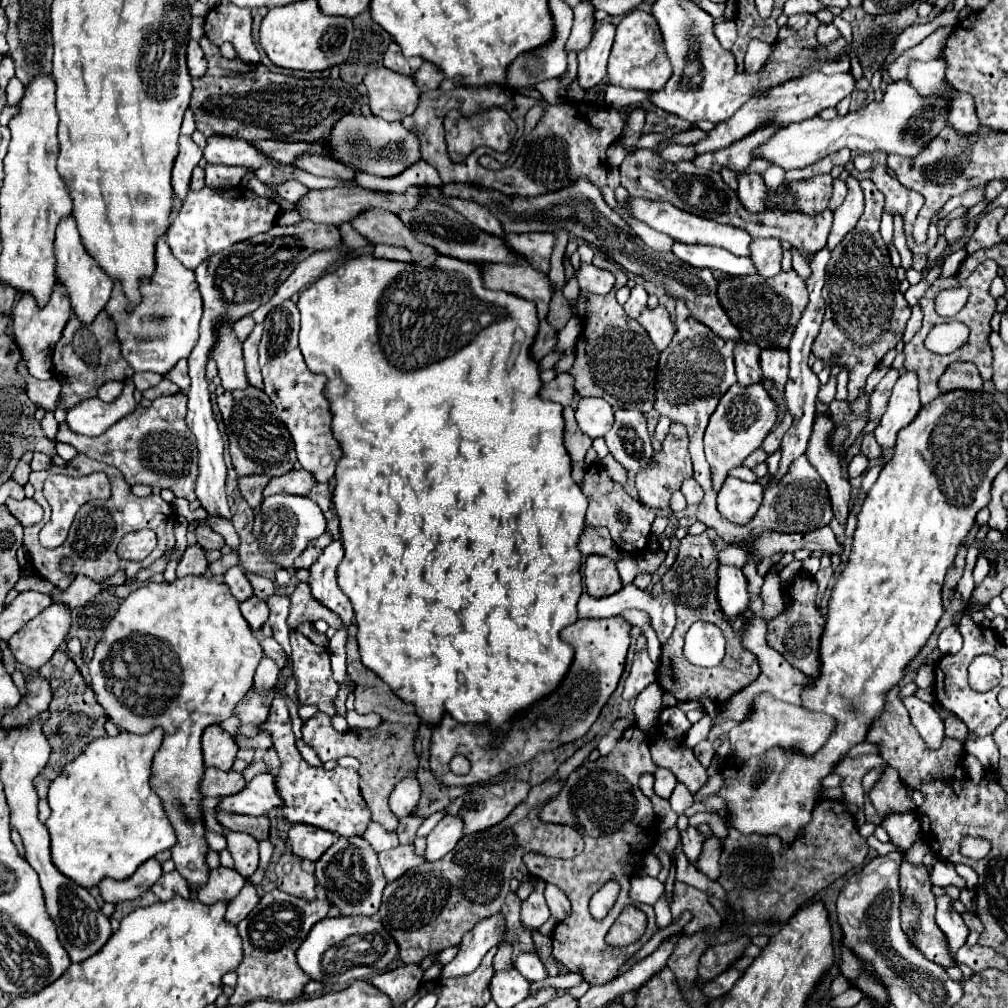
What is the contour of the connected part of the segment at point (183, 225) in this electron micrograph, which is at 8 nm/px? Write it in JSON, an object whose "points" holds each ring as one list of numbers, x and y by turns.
{"points":[[204,187,200,191,188,193,176,221,172,223,166,235,166,241,176,259,184,267,196,269,202,261,206,261,214,253,268,231,274,225,274,219,276,219,276,203,268,201,266,197,258,197,256,193,244,187,236,187,230,191]]}

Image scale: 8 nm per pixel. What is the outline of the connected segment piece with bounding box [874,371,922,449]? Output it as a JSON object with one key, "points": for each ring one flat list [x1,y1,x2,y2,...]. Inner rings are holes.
{"points":[[906,371,896,381,888,409,874,431,878,445,882,449,892,449,896,443,896,433,914,421,920,407,922,403,918,399,918,375,914,371]]}

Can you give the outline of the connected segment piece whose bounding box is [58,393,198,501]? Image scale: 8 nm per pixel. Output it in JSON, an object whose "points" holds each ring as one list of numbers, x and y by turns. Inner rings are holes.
{"points":[[176,393,170,397,160,397,152,407,136,407,134,413,114,423,106,433,98,437,78,435,66,423,60,425,58,441,70,443,78,453,86,453,96,461,104,461,122,471,126,483,142,483,160,489,172,489,176,497,186,497,194,501,194,481,198,477,196,469,196,439,184,423,186,417,186,395]]}

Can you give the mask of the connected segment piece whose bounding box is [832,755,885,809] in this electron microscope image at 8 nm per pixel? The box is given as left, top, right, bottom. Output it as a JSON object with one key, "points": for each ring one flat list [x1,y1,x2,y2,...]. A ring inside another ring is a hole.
{"points":[[860,755,860,757,844,757,838,765,834,765,832,773,840,775,844,801,856,807,864,807,864,789,862,789,862,777,874,769,884,765,885,761,880,755]]}

